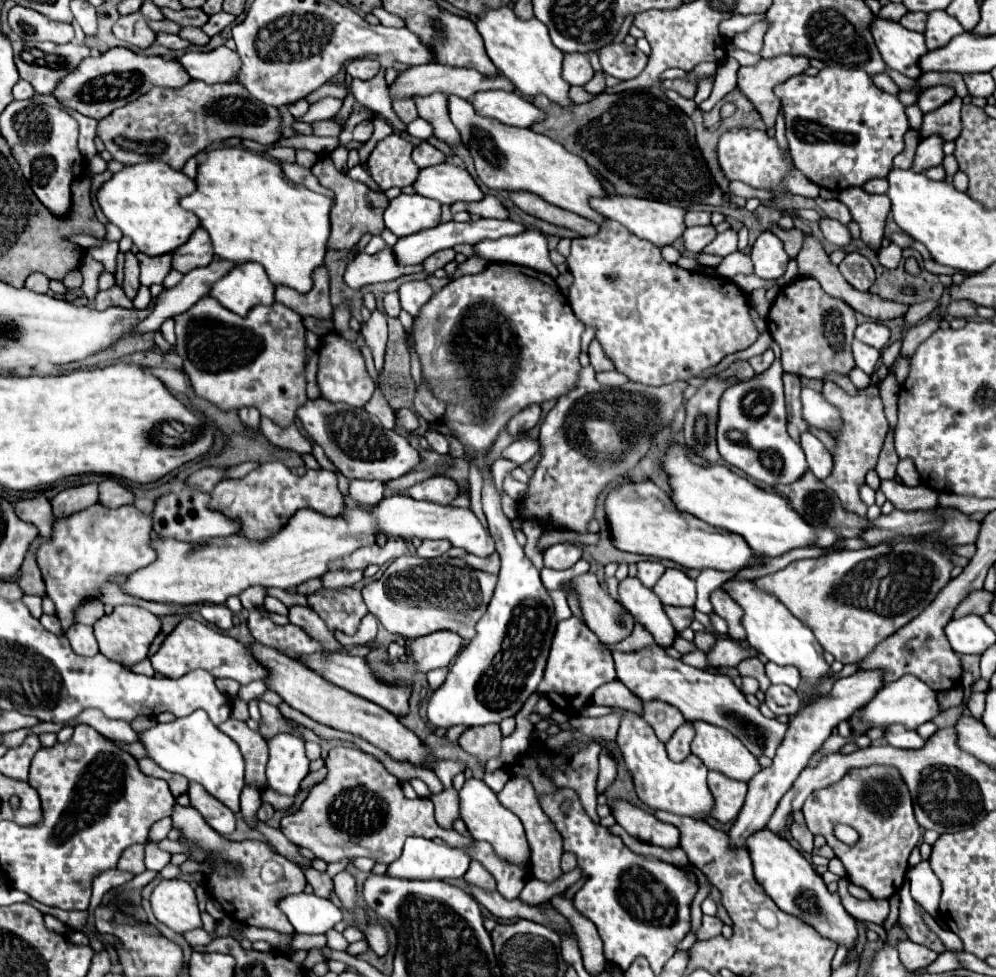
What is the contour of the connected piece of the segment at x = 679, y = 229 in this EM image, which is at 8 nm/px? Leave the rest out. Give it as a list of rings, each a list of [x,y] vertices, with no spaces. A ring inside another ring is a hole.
[[[610,194],[606,198],[592,198],[590,206],[596,212],[600,212],[602,216],[620,222],[624,228],[628,228],[638,238],[644,238],[660,248],[674,244],[682,236],[682,232],[686,230],[686,224],[684,224],[686,210],[666,204],[666,202],[660,202],[660,200],[644,200],[644,198],[628,198],[628,196]]]

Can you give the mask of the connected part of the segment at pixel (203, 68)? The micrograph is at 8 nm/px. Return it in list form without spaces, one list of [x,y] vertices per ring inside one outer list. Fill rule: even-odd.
[[[218,46],[210,52],[186,52],[178,62],[194,80],[202,80],[206,84],[226,84],[238,80],[238,52],[226,46]]]

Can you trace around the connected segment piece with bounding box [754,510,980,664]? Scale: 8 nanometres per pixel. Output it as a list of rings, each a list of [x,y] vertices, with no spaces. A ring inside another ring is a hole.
[[[948,510],[942,530],[928,534],[926,536],[928,544],[924,546],[920,546],[918,542],[902,542],[902,544],[890,544],[890,546],[880,544],[880,546],[862,548],[862,550],[830,552],[828,556],[790,562],[784,570],[772,576],[768,574],[768,576],[756,578],[754,584],[764,592],[774,594],[804,626],[812,628],[816,640],[836,660],[840,660],[842,664],[858,662],[866,658],[882,640],[892,636],[912,618],[916,618],[924,608],[924,604],[934,600],[934,596],[948,584],[950,572],[954,567],[942,550],[952,552],[948,546],[974,544],[978,536],[978,528],[980,524],[970,520],[966,514],[958,510]]]

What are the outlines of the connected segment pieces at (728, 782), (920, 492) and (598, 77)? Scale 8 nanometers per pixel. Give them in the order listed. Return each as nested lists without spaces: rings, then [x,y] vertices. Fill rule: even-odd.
[[[710,772],[708,788],[716,800],[712,818],[716,818],[722,824],[734,822],[738,812],[742,810],[742,804],[744,804],[744,796],[746,796],[746,788],[748,788],[746,782],[732,780],[720,772]]]
[[[882,480],[880,488],[898,510],[930,510],[938,506],[939,493],[926,484],[910,488],[896,480]]]
[[[600,70],[600,72],[596,72],[594,74],[594,78],[584,86],[588,92],[592,92],[592,94],[602,94],[604,90],[606,90],[606,82],[604,82],[604,72]]]

